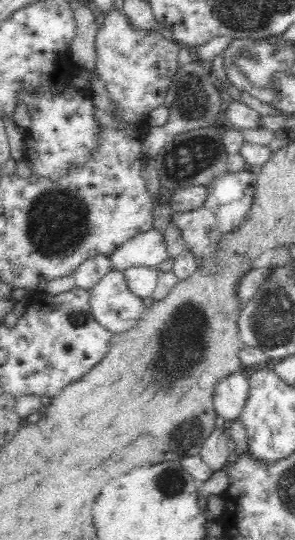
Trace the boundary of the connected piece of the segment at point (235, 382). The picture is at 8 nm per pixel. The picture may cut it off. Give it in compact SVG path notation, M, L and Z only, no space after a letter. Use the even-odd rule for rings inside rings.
M238 371L218 380L212 394L217 416L236 421L248 396L248 379Z

